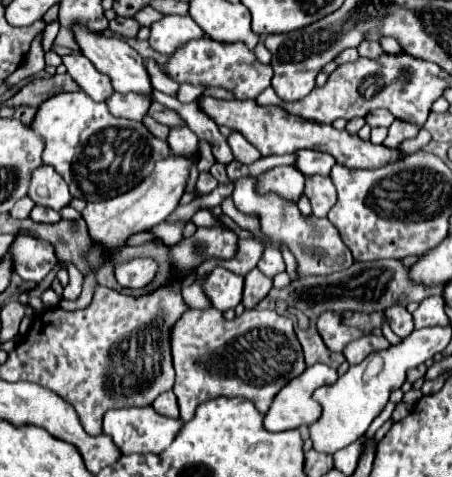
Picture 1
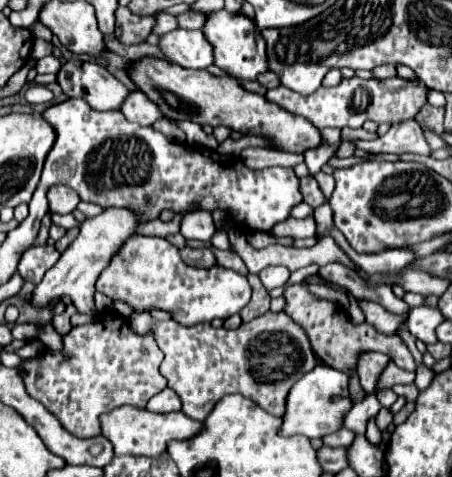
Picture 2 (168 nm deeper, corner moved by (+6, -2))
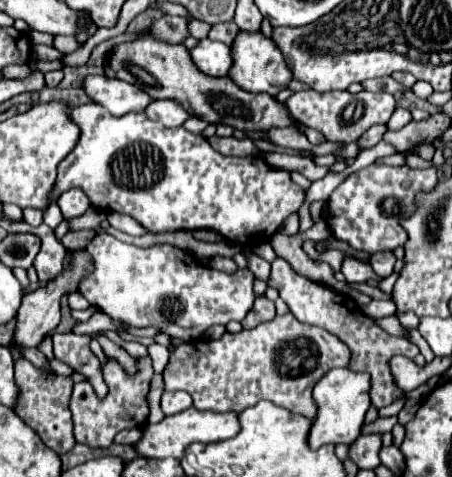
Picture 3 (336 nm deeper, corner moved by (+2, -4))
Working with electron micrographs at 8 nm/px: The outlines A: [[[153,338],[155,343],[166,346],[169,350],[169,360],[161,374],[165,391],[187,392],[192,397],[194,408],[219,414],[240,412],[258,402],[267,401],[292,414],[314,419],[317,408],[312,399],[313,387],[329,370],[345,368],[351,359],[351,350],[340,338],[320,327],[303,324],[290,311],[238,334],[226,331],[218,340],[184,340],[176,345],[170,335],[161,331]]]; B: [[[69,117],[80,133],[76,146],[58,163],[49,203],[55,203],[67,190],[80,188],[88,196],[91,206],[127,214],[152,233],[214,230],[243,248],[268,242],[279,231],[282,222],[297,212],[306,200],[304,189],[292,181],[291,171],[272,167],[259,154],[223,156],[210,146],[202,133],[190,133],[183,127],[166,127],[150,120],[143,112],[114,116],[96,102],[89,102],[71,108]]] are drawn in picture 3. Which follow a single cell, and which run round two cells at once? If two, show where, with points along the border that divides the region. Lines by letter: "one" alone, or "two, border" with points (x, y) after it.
A: one
B: one

